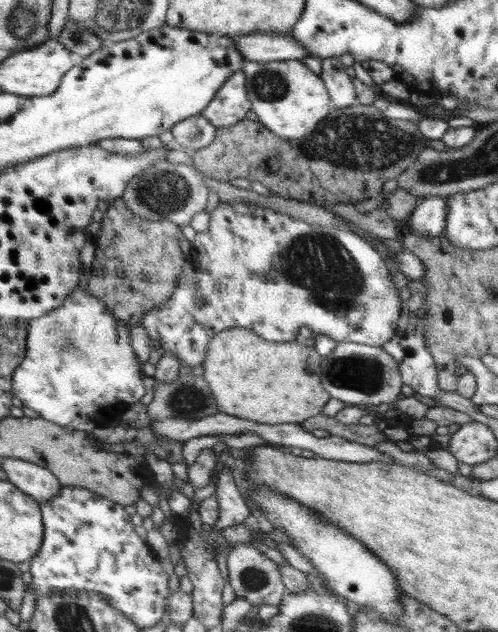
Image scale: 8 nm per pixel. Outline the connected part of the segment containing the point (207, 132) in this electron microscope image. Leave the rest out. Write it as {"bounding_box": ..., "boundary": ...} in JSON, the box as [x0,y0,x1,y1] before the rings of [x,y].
{"bounding_box":[170,114,216,152],"boundary":[[[198,114],[177,122],[170,132],[174,135],[173,145],[192,152],[215,141],[216,130],[216,126],[205,120],[202,114]]]}

